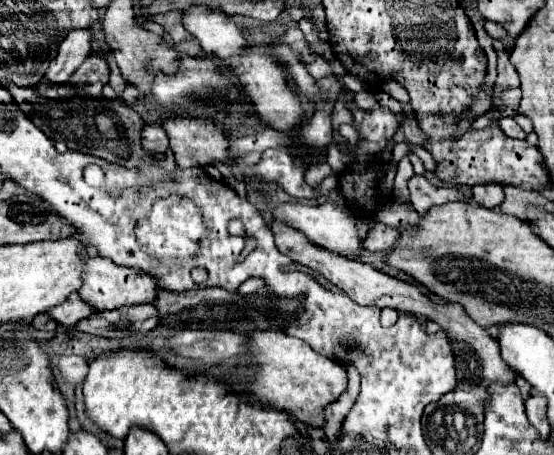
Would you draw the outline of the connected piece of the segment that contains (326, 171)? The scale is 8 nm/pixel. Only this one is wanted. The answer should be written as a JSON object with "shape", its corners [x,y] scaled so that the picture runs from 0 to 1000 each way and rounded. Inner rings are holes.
{"shape":[[[581,356],[563,367],[556,367],[551,376],[551,398],[561,409],[579,402],[588,389],[601,382],[599,371],[588,356]]]}

